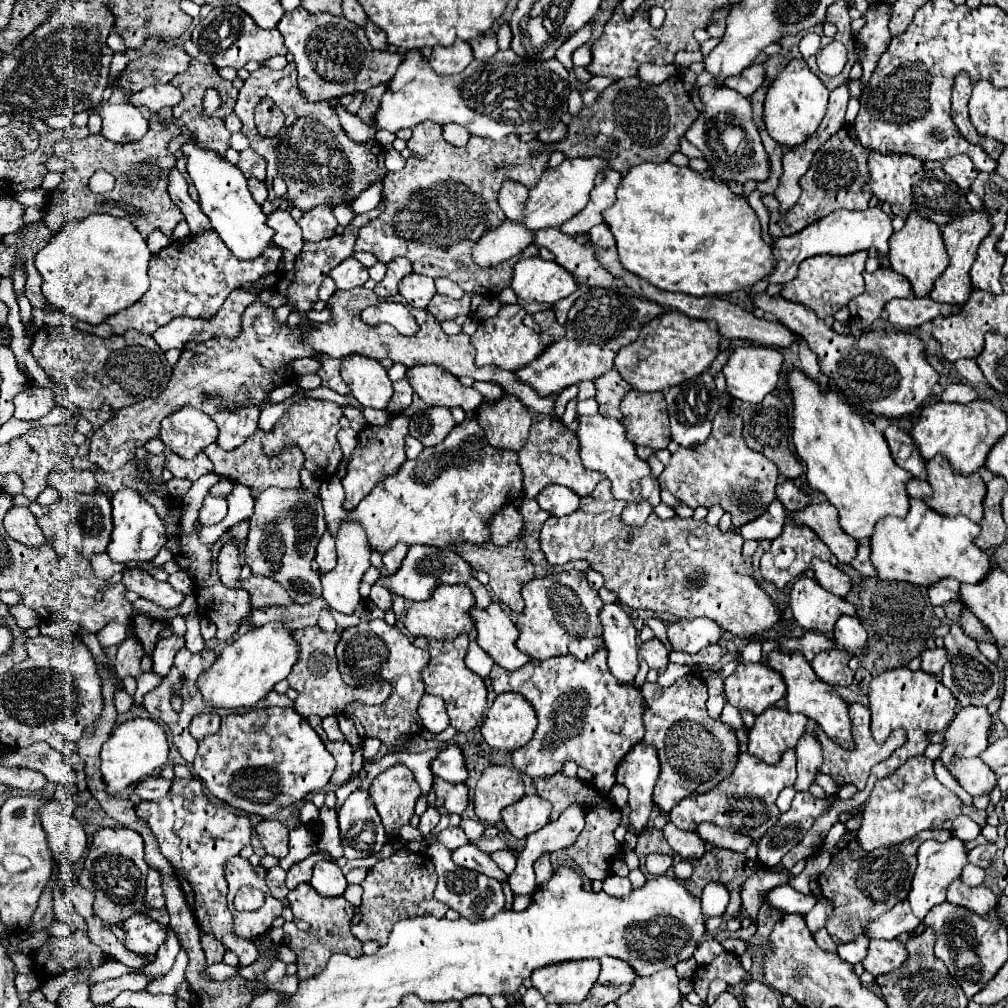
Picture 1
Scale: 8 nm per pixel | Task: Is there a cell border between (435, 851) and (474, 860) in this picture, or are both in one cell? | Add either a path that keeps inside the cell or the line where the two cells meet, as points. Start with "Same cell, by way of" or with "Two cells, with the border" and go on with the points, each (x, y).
Two cells, with the border (451, 852), (452, 859), (456, 865), (465, 867), (470, 871), (477, 871), (502, 882)

